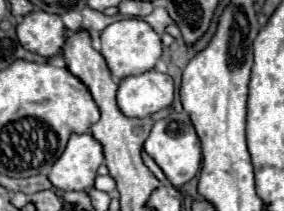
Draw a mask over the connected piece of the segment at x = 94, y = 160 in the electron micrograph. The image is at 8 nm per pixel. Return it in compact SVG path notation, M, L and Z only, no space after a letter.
M72 135L64 153L48 173L48 181L60 191L82 191L94 185L98 167L102 165L102 145L90 135Z

